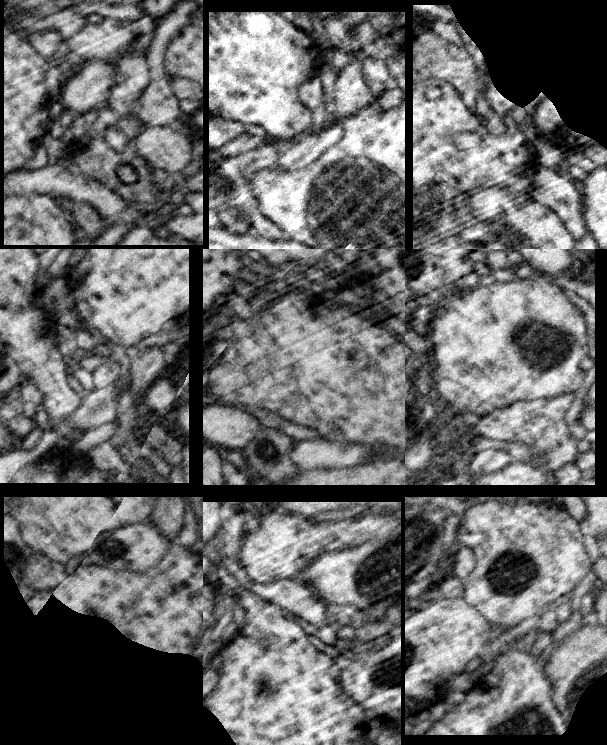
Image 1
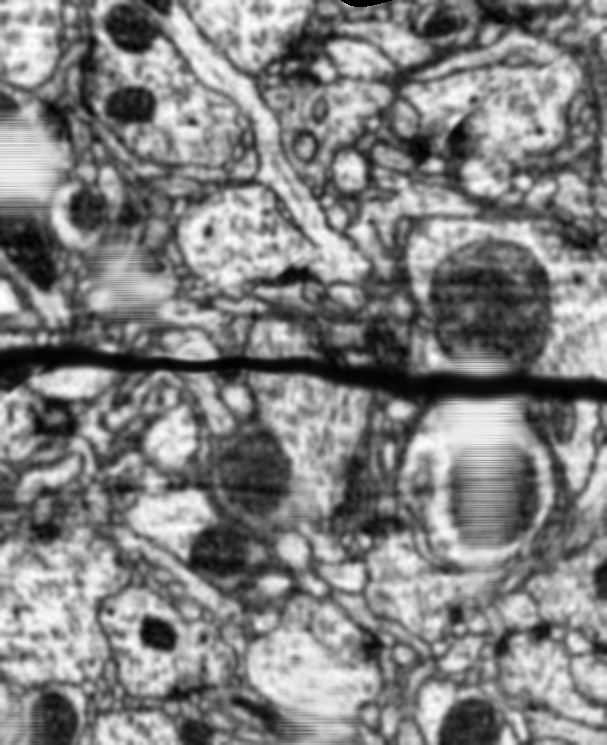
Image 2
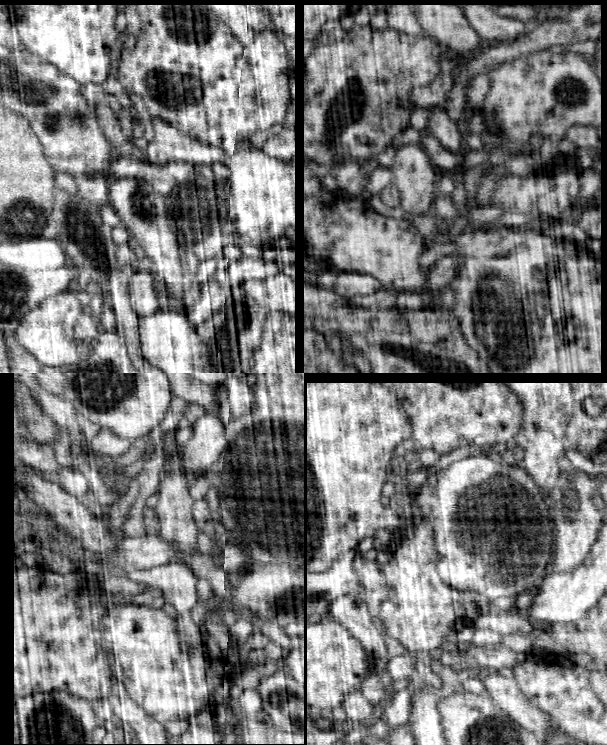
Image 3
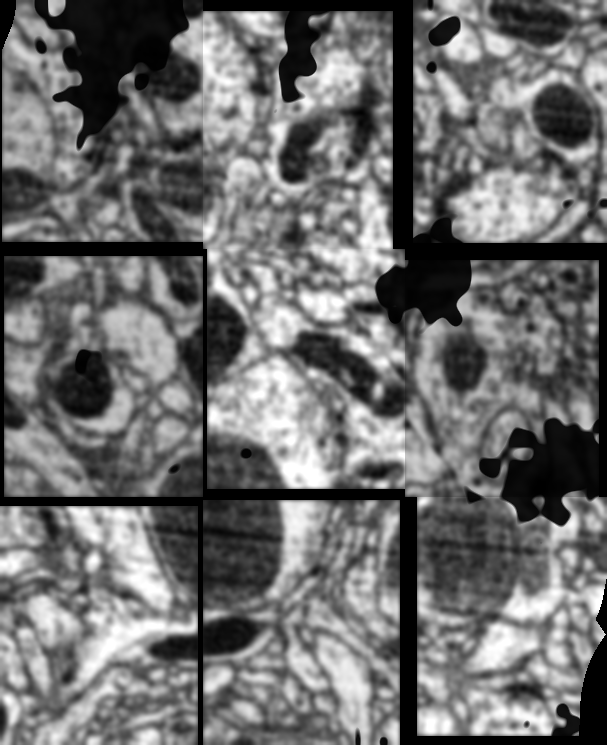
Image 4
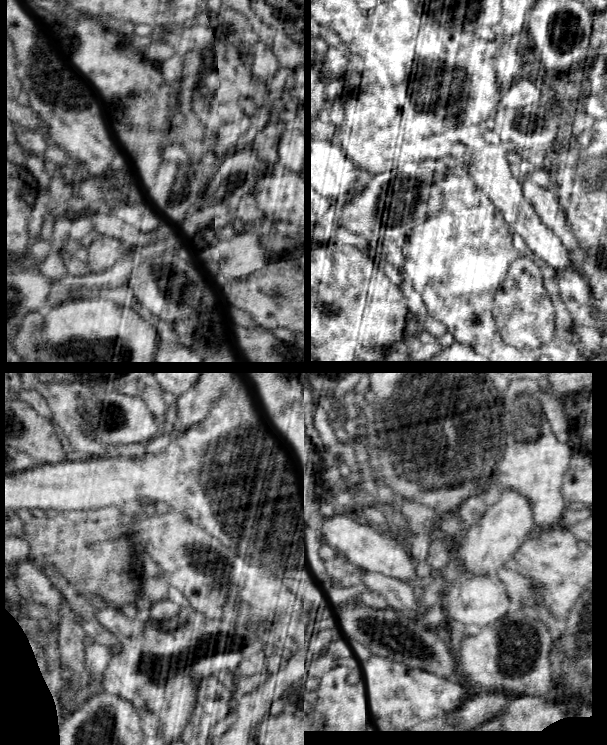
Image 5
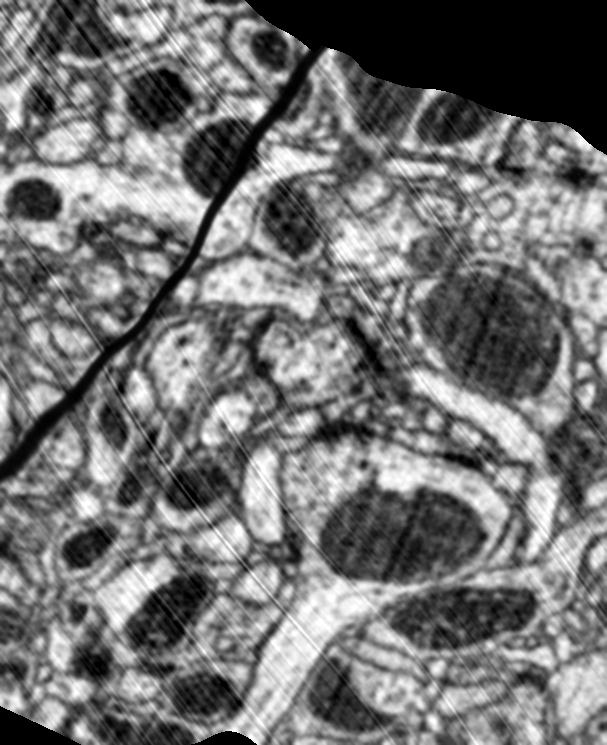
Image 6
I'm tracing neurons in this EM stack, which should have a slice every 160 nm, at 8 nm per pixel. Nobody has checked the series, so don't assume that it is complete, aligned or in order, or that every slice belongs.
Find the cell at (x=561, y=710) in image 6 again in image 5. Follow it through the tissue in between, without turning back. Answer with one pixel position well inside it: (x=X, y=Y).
(x=286, y=738)

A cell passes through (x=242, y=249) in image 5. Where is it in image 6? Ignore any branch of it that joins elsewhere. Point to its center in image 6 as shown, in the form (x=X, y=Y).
(x=229, y=416)

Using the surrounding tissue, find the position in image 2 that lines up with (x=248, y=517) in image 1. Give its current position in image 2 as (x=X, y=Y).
(x=182, y=407)

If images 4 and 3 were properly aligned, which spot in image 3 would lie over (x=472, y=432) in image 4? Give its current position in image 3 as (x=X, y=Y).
(x=532, y=411)

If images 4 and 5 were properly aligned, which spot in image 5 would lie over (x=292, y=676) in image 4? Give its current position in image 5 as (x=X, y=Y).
(x=341, y=577)

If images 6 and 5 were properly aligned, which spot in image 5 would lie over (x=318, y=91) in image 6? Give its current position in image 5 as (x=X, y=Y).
(x=557, y=142)

